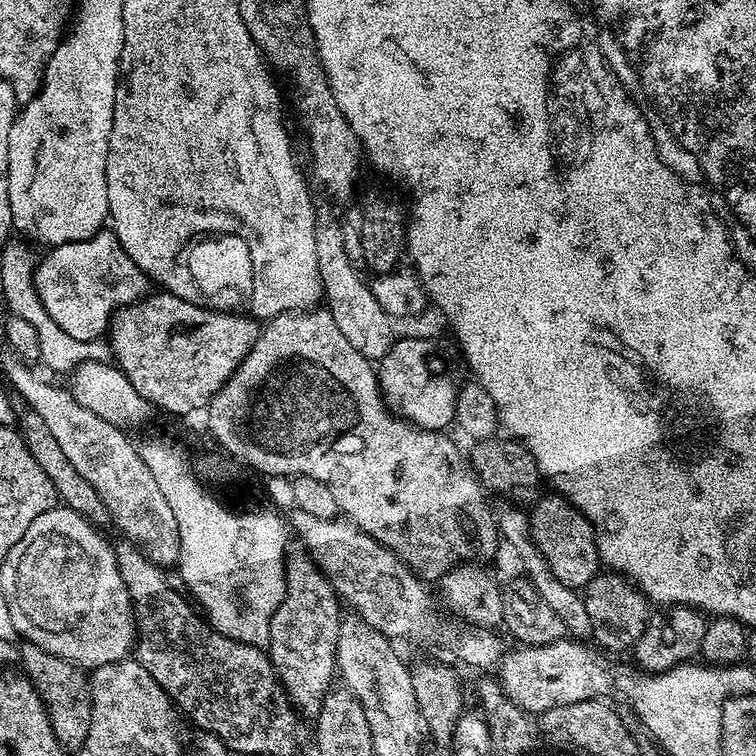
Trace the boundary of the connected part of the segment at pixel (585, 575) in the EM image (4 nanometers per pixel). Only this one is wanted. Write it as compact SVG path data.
M559 494L541 495L531 505L531 536L537 549L544 555L554 577L562 585L582 590L601 571L600 555L596 545L596 529L579 508Z

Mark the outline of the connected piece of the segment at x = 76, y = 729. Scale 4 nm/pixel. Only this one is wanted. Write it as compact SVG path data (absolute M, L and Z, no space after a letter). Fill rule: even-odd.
M27 642L20 645L18 664L46 706L54 738L58 738L65 753L75 754L86 742L86 734L90 734L92 718L92 686L85 669L66 658L58 658L58 654L50 654L50 650L42 650L42 646Z

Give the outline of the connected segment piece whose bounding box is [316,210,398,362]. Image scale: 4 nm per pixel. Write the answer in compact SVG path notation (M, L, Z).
M323 210L316 213L316 253L322 296L328 313L334 318L338 330L342 330L342 335L350 341L350 346L358 350L358 354L367 360L379 362L398 339L398 333L392 329L393 317L388 316L382 306L378 306L378 298L374 298L371 283L367 279L363 280L359 270L352 265L344 249L344 232L339 222Z

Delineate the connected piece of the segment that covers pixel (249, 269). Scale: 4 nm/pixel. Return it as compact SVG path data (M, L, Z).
M232 233L203 237L191 245L187 256L190 276L209 307L217 311L231 311L249 301L253 290L253 263L249 244L242 237Z

